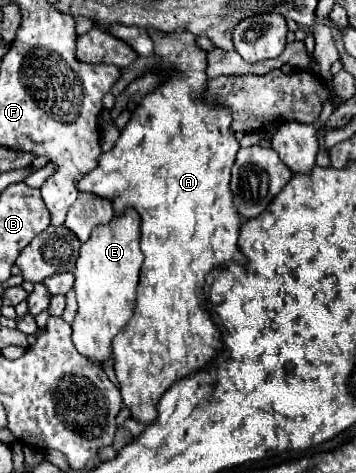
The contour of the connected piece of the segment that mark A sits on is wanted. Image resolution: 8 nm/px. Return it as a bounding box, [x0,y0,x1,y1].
[77,30,247,426]

